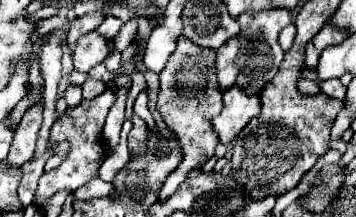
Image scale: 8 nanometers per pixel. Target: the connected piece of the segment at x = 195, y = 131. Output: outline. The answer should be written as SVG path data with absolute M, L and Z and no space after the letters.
M181 37L175 53L169 57L165 69L159 73L161 91L157 97L157 111L161 113L161 119L165 121L165 125L177 133L177 137L183 145L183 161L165 179L165 183L159 191L159 199L173 195L177 191L179 183L187 177L187 173L197 163L213 157L215 145L219 143L219 137L211 127L211 117L221 111L221 95L217 91L217 81L213 77L213 59L215 59L215 51L201 49L201 47L193 45L187 37Z

